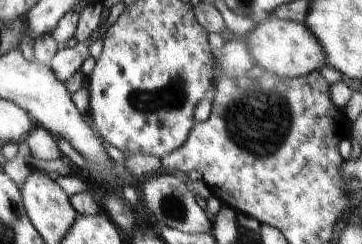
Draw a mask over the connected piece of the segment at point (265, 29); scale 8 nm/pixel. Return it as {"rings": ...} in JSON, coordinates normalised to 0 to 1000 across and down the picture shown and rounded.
{"rings":[[[740,66],[713,86],[699,123],[671,148],[702,266],[729,283],[740,307],[779,320],[831,316],[865,287],[884,287],[898,242],[887,176],[845,115],[840,94],[823,98],[801,78]]]}

